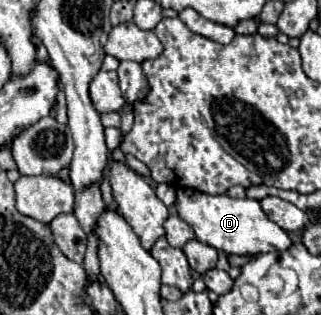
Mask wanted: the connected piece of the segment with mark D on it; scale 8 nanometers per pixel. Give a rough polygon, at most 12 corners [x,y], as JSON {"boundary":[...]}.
{"boundary":[[179,189],[177,215],[229,255],[287,251],[255,199]]}

